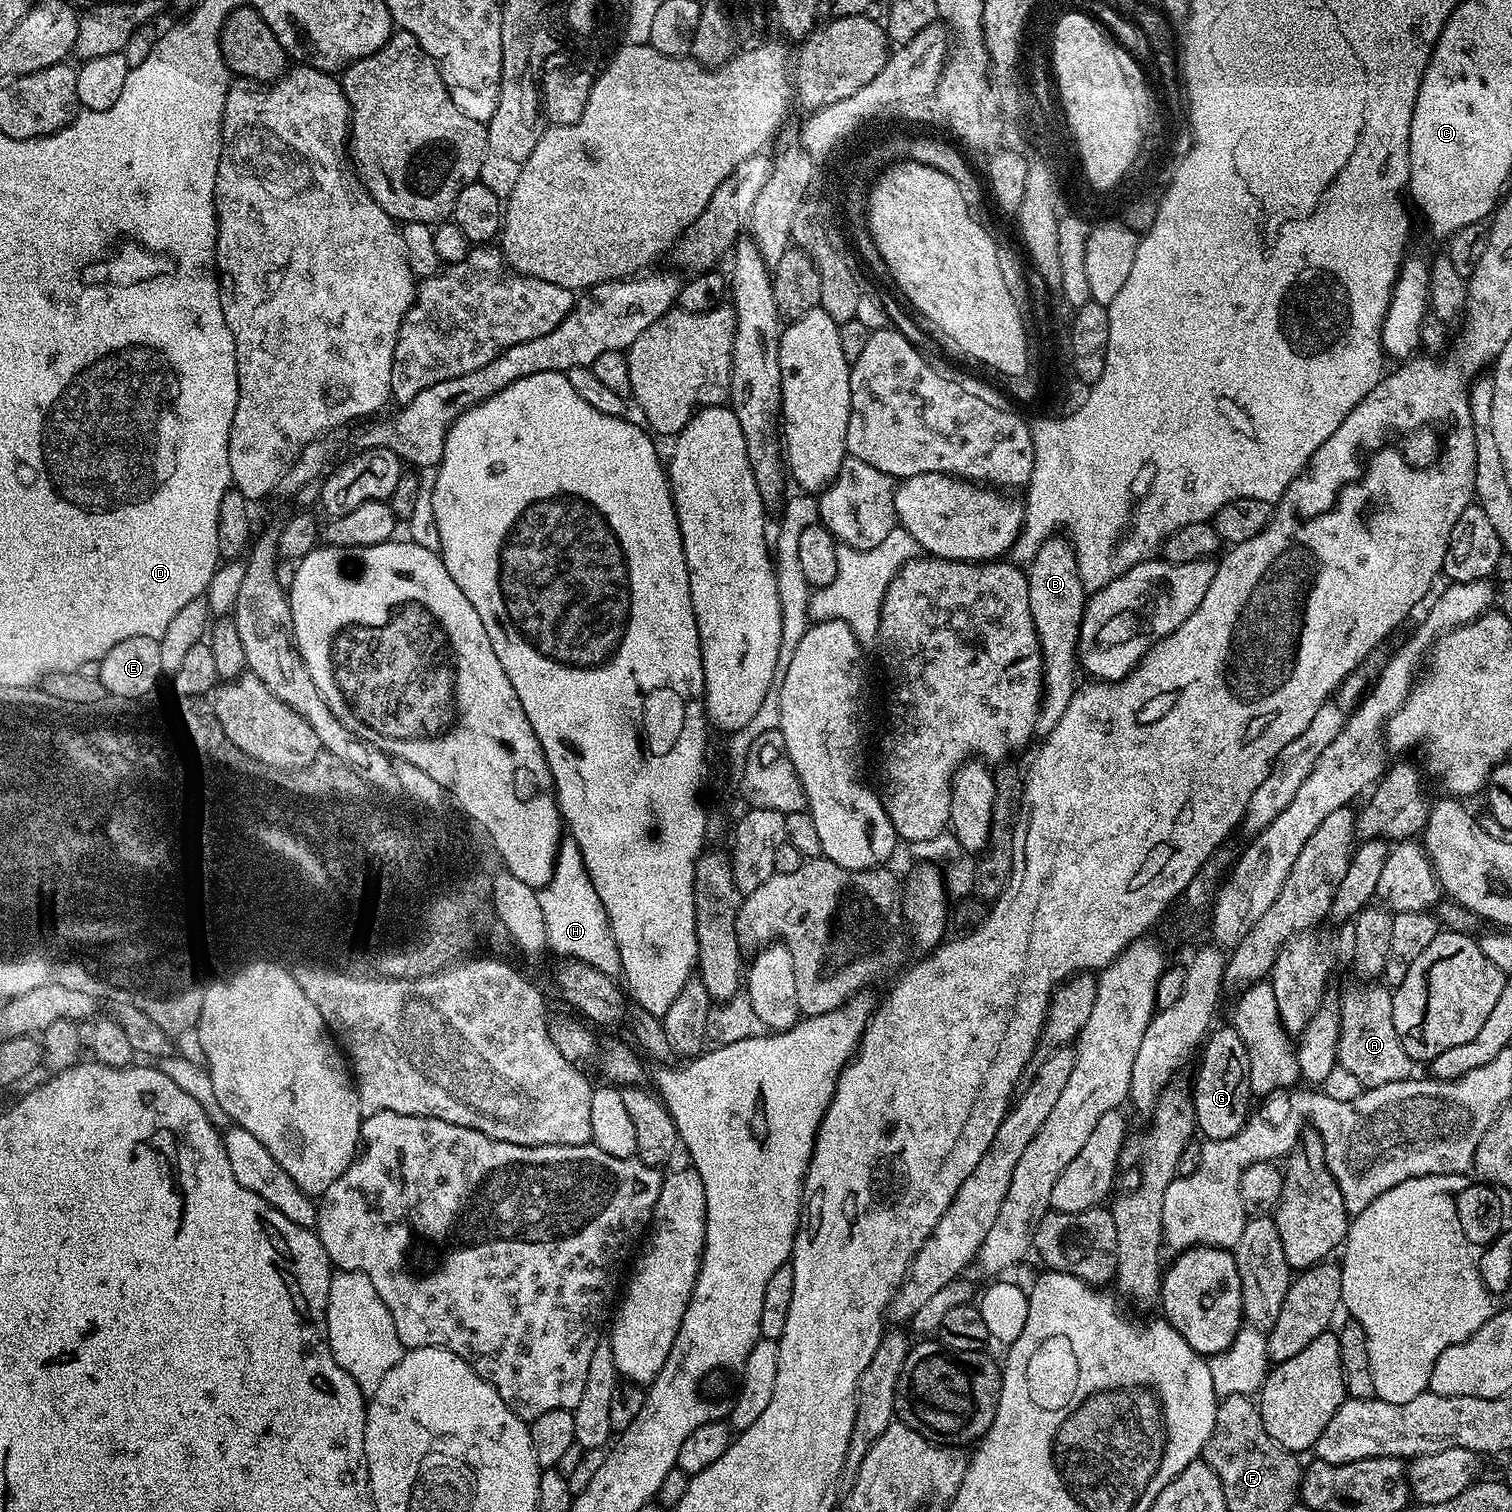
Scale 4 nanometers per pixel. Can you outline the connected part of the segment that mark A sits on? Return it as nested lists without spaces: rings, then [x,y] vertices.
[[[1360,986],[1348,988],[1339,997],[1340,1040],[1337,1043],[1339,1067],[1350,1070],[1364,1088],[1382,1086],[1386,1082],[1398,1082],[1413,1075],[1414,1062],[1406,1054],[1394,1030],[1394,1006],[1392,992],[1384,986]]]

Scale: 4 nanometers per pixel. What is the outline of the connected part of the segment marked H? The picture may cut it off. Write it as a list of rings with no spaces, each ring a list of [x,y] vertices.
[[[561,843],[552,877],[538,893],[546,924],[547,947],[556,951],[560,958],[581,960],[599,972],[615,977],[620,972],[620,955],[608,929],[608,915],[594,890],[591,876],[584,869],[584,859],[575,843]]]

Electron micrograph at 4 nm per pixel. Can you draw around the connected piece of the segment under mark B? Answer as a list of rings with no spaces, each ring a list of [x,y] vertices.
[[[1053,538],[1044,541],[1036,551],[1035,558],[1027,565],[1026,571],[1030,614],[1034,618],[1044,663],[1044,694],[1040,697],[1040,717],[1036,719],[1036,731],[1047,734],[1054,730],[1054,726],[1058,726],[1058,718],[1066,714],[1066,706],[1070,706],[1070,698],[1078,687],[1076,672],[1078,673],[1080,627],[1084,617],[1086,593],[1078,574],[1076,552],[1067,539]]]

